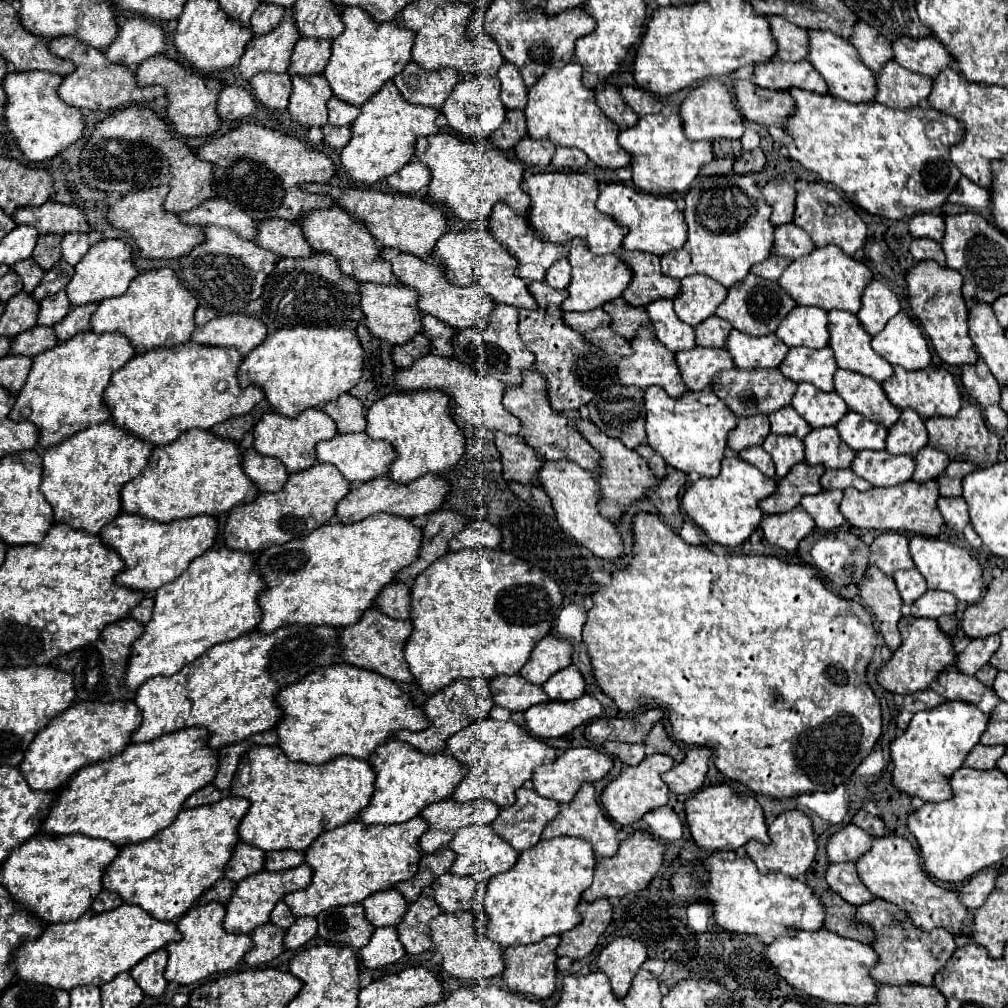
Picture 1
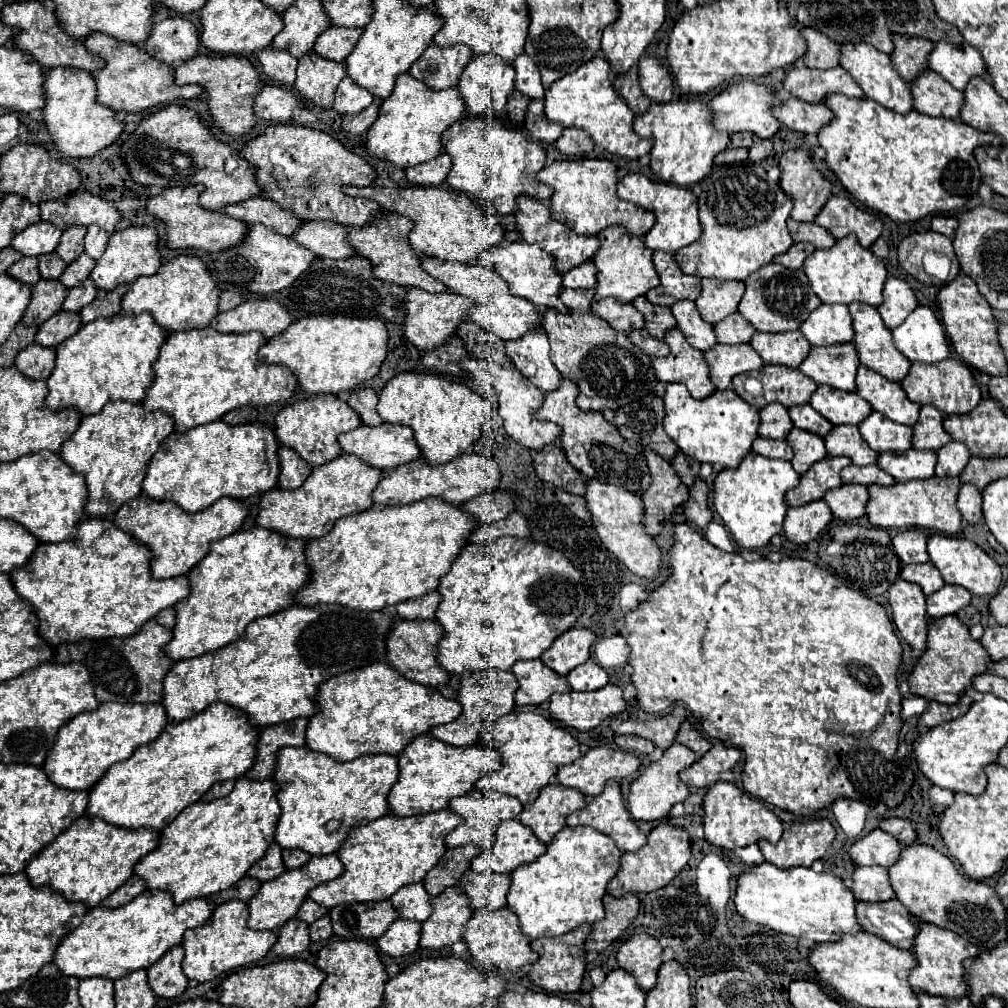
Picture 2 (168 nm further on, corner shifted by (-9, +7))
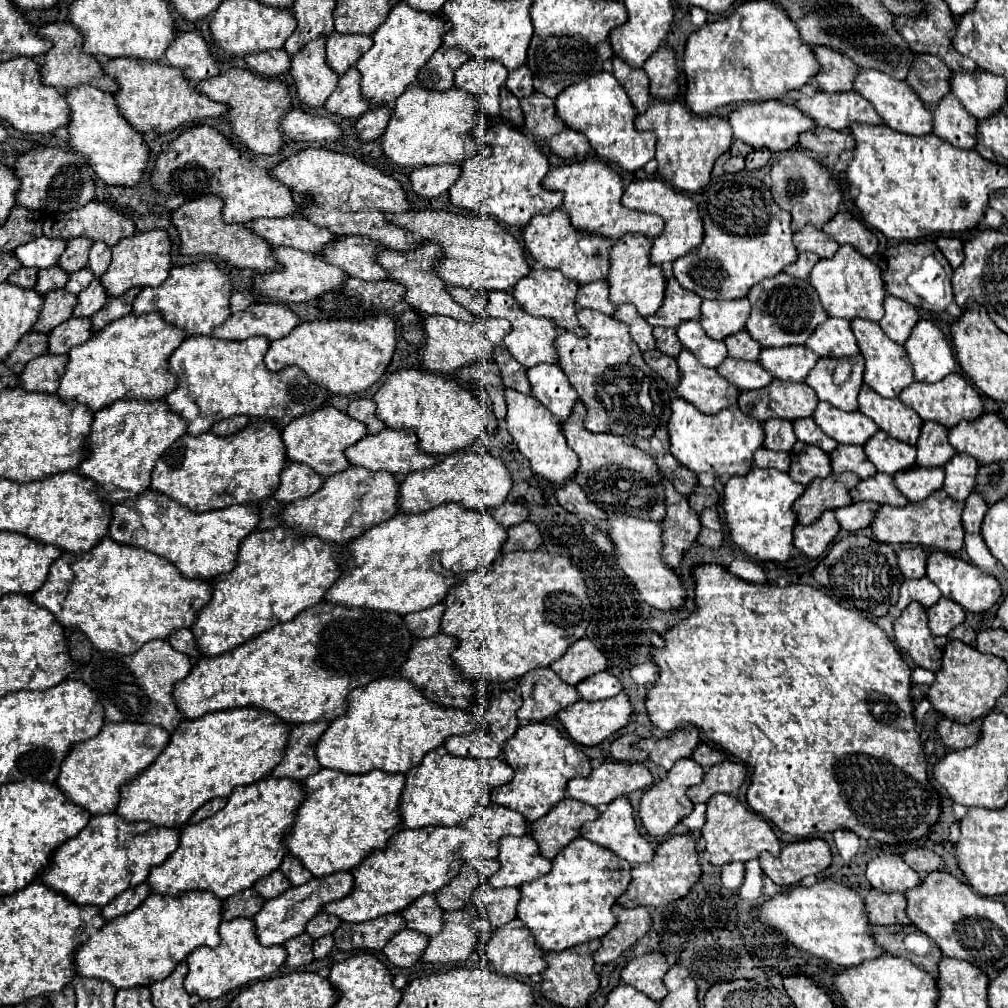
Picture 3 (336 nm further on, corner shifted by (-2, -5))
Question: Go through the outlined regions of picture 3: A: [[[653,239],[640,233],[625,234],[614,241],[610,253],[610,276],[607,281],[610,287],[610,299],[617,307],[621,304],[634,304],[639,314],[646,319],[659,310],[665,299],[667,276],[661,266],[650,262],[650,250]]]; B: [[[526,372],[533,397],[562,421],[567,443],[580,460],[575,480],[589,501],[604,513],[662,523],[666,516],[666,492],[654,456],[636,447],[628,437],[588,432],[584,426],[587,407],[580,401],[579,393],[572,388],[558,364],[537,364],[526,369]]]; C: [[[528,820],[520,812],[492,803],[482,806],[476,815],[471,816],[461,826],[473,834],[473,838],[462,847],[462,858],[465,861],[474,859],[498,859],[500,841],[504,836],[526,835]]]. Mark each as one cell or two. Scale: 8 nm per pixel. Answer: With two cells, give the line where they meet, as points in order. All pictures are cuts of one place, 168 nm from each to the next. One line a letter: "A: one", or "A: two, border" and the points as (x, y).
A: one
B: two, border (579, 400), (573, 407), (570, 416), (562, 421)
C: one

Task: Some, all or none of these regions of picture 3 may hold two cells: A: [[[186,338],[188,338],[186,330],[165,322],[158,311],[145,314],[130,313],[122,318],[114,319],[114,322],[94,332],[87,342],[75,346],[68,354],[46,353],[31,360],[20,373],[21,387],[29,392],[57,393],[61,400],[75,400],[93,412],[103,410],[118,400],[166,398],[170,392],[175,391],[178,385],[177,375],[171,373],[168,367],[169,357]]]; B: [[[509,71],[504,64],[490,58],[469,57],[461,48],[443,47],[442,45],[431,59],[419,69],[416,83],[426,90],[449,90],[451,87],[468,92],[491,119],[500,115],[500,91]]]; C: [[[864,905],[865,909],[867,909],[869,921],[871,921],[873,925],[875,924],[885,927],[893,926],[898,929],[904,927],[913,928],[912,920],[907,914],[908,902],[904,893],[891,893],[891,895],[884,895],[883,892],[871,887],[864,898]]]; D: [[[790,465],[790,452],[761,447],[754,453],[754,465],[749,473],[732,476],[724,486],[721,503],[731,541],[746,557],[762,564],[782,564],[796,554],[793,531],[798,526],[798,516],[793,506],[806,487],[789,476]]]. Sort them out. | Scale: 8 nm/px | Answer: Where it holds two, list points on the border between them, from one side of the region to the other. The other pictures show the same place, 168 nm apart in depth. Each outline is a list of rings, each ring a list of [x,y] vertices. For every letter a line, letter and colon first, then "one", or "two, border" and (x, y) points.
A: two, border (68, 354), (66, 368), (60, 377), (56, 392)
B: two, border (470, 57), (453, 72), (454, 86)
C: one
D: two, border (754, 465), (761, 468), (776, 468), (787, 472)

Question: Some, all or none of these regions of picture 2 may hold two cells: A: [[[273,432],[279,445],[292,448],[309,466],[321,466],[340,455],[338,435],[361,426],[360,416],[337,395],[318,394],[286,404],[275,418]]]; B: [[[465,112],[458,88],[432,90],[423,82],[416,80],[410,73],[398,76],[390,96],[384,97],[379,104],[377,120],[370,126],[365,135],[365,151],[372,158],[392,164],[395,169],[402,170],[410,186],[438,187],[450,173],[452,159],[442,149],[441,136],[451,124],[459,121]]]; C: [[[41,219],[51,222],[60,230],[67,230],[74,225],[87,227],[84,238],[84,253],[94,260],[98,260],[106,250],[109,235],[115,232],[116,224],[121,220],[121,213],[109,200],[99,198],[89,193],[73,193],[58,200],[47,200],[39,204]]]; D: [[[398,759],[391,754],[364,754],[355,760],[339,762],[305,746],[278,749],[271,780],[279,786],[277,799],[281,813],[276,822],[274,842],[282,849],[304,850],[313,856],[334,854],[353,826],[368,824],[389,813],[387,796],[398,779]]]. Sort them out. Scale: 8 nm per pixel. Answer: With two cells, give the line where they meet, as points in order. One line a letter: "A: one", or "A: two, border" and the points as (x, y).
A: one
B: two, border (443, 151), (432, 159), (409, 165), (402, 170)
C: two, border (86, 226), (90, 223), (97, 224), (109, 234)
D: one

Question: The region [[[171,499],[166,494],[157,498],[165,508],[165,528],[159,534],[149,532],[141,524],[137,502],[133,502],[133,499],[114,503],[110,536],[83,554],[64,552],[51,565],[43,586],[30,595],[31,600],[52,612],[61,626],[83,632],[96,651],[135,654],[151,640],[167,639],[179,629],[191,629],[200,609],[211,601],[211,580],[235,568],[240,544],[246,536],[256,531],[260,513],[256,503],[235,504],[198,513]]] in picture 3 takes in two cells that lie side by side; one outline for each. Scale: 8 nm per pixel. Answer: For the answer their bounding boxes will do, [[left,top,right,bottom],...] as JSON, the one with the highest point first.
[[109,494,260,580],[30,536,211,655]]

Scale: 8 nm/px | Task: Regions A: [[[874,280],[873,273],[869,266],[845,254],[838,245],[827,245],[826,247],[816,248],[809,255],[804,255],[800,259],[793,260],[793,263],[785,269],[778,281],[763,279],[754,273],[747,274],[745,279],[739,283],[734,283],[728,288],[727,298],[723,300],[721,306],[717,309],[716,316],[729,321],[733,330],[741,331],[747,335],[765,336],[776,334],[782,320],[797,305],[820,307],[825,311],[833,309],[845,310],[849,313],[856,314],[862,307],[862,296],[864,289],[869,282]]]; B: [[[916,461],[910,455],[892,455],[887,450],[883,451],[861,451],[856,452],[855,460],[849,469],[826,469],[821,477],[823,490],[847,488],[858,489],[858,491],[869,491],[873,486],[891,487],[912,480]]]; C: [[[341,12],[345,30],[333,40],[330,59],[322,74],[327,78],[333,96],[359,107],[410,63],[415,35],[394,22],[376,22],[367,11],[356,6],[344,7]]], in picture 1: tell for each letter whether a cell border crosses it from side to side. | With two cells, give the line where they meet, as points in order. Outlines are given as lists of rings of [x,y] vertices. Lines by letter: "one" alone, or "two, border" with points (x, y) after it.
A: two, border (778, 281), (778, 284), (798, 304)
B: two, border (849, 468), (861, 477), (873, 485)
C: one

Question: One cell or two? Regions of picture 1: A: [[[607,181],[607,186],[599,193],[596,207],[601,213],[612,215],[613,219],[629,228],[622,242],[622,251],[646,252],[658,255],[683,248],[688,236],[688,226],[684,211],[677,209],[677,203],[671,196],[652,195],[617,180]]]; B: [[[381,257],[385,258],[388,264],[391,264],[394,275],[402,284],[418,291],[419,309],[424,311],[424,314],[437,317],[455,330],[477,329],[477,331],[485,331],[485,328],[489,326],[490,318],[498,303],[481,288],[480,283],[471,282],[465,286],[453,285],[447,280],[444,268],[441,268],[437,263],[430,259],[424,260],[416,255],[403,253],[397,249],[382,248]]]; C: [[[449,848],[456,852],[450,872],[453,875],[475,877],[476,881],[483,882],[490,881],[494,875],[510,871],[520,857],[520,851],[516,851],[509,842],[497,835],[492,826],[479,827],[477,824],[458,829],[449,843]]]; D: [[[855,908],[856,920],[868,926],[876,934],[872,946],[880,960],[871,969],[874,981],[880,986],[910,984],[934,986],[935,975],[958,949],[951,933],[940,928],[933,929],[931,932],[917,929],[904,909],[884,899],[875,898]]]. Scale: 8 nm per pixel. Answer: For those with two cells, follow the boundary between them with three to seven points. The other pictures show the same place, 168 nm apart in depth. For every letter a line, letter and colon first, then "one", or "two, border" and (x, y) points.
A: one
B: one
C: one
D: one

